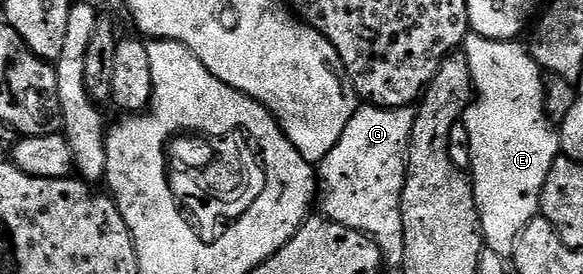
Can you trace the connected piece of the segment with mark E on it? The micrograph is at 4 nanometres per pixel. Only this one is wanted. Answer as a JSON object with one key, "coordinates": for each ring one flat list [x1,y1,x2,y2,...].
{"coordinates":[[469,32,462,47,462,53,468,58,474,87,472,104,462,119,466,132,470,132,472,191,476,194,485,247,503,256,511,255,516,246,516,237,524,231,526,224,530,224,532,218,539,215,546,176,550,176,554,160,562,154,557,127,544,111,542,87,545,75,533,60,529,47,520,44,516,40,490,40,481,34]]}

